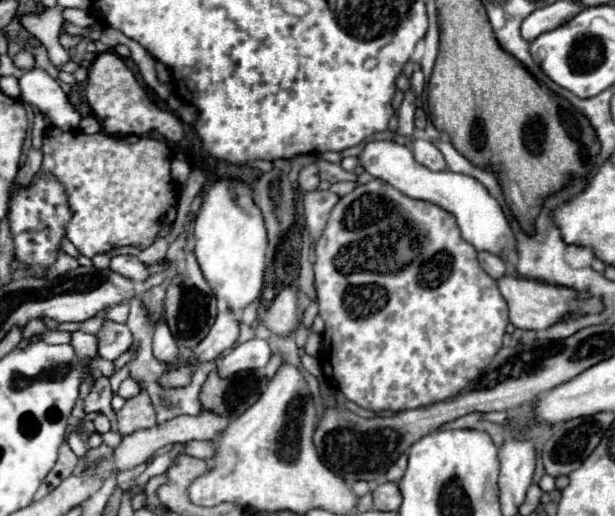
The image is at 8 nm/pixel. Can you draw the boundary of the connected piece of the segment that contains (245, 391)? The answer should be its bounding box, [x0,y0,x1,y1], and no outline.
[200,373,260,417]

